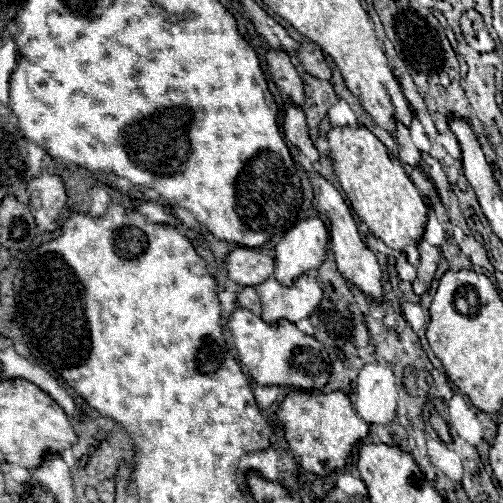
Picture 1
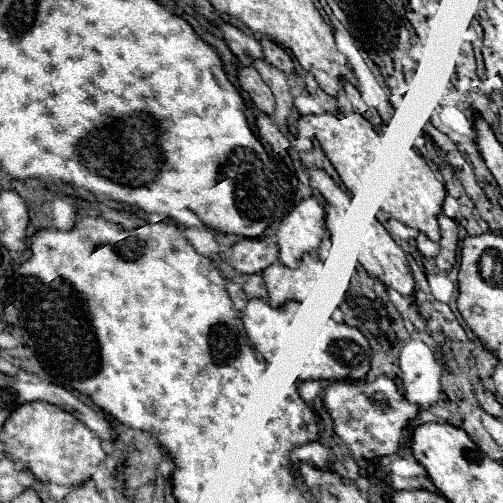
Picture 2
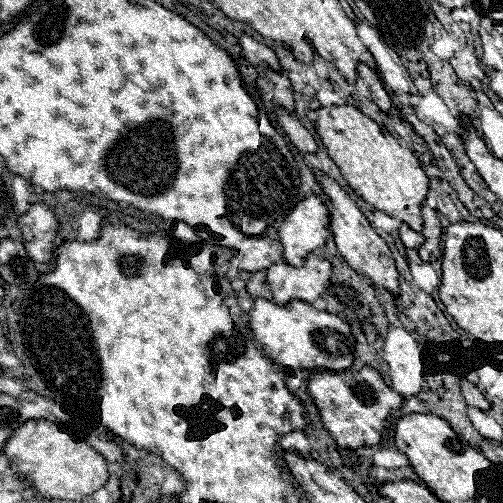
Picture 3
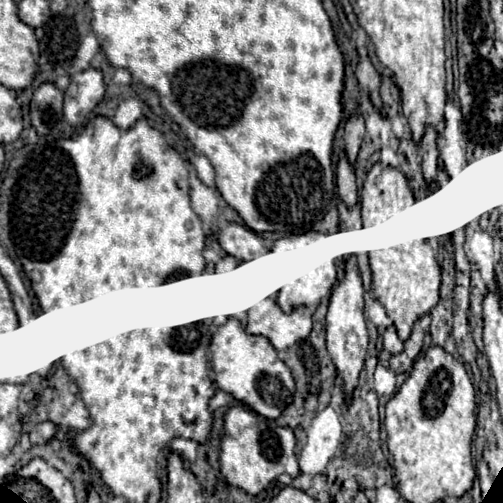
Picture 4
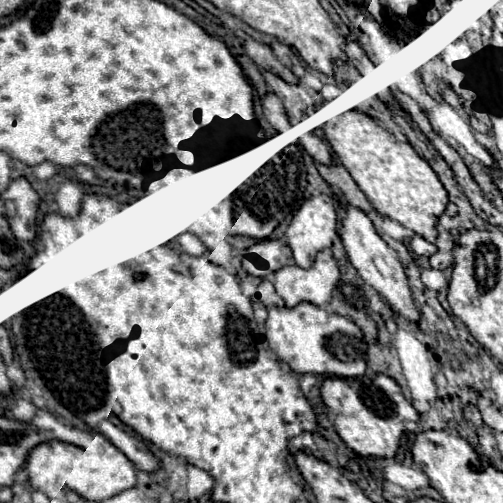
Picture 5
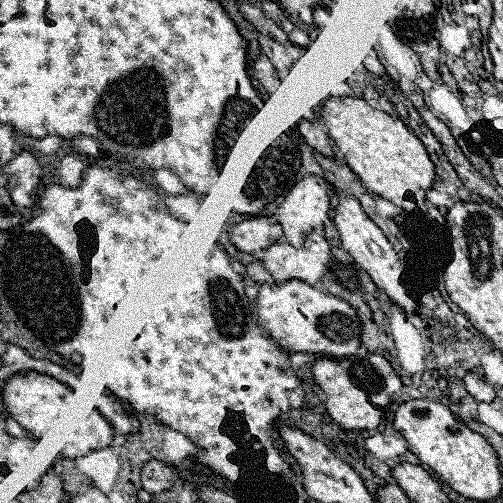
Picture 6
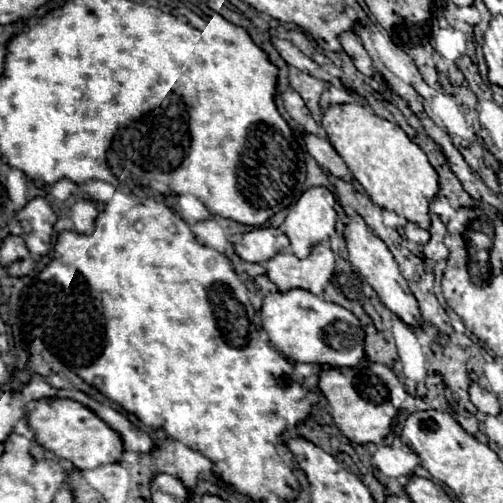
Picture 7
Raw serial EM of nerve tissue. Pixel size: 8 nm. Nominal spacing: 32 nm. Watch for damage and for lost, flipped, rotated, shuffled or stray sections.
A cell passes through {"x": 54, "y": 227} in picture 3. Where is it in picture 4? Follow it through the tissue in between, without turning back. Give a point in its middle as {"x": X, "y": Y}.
{"x": 91, "y": 86}

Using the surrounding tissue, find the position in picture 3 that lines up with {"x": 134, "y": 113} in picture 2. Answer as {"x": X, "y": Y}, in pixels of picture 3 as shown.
{"x": 152, "y": 122}

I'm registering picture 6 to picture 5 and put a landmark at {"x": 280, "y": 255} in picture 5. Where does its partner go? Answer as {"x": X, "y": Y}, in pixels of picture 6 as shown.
{"x": 269, "y": 235}

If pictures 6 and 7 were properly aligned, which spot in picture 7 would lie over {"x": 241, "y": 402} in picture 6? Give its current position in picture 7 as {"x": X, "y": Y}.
{"x": 248, "y": 415}

